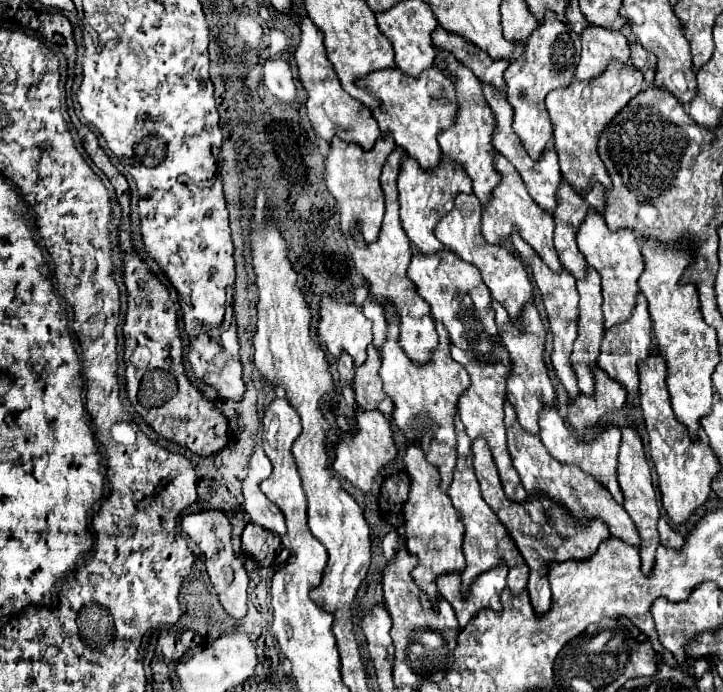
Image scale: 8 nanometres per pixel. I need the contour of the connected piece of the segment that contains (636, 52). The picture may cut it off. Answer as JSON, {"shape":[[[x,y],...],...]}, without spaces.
{"shape":[[[632,43],[630,49],[632,49],[632,65],[638,71],[642,71],[644,81],[648,85],[652,85],[652,77],[654,77],[654,69],[656,69],[656,55],[650,51],[644,51],[640,43]]]}

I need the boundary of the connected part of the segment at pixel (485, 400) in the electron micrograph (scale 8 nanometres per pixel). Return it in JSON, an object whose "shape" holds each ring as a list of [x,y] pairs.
{"shape":[[[454,345],[450,347],[450,351],[452,351],[452,357],[470,373],[470,379],[472,379],[470,389],[466,389],[464,395],[460,397],[460,401],[458,401],[458,413],[460,413],[464,427],[466,427],[466,433],[468,433],[470,439],[482,437],[488,443],[488,447],[494,455],[500,479],[502,479],[504,493],[508,495],[508,499],[514,501],[514,503],[524,501],[528,497],[528,493],[524,491],[524,487],[518,479],[518,473],[512,465],[512,459],[510,459],[508,447],[506,447],[504,401],[506,401],[506,381],[508,381],[508,375],[510,375],[510,369],[512,369],[512,361],[508,357],[508,351],[500,349],[500,361],[496,361],[496,365],[484,365],[484,361],[476,361],[476,357],[468,357],[468,353],[464,353],[462,349],[456,349]]]}

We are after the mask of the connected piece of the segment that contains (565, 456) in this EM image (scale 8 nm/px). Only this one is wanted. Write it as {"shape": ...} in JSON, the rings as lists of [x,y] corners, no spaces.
{"shape":[[[546,409],[542,415],[540,415],[540,439],[544,443],[544,447],[548,449],[548,453],[552,453],[552,457],[556,461],[562,461],[562,463],[568,463],[568,465],[578,465],[584,473],[592,475],[598,483],[602,483],[610,493],[612,497],[622,505],[624,503],[624,497],[622,497],[622,491],[618,487],[618,481],[616,481],[616,467],[618,467],[618,449],[620,449],[620,429],[618,427],[608,427],[604,429],[600,435],[596,437],[588,437],[584,441],[580,441],[582,437],[574,435],[570,429],[566,429],[562,417],[558,415],[556,409]]]}

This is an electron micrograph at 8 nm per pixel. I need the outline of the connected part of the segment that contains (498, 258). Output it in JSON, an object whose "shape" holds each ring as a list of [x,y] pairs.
{"shape":[[[460,195],[454,201],[454,209],[440,219],[440,223],[436,225],[436,237],[454,253],[458,255],[462,261],[474,265],[480,269],[480,275],[484,279],[484,283],[488,285],[492,297],[504,305],[504,309],[508,311],[512,323],[518,329],[522,327],[520,315],[524,305],[534,303],[534,287],[528,281],[528,273],[524,269],[524,263],[514,257],[508,249],[498,247],[498,245],[488,245],[480,233],[480,223],[482,223],[482,205],[478,201],[476,195]]]}

